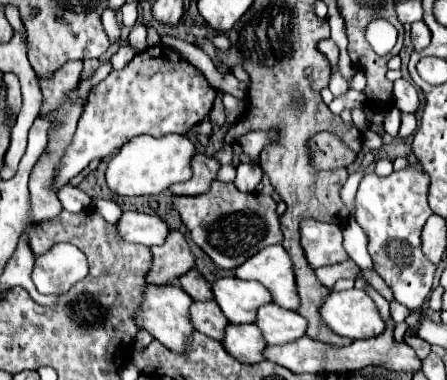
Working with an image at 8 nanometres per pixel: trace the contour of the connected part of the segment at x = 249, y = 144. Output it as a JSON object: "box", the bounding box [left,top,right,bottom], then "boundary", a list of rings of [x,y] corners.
{"box":[238,131,278,158],"boundary":[[[252,131],[250,134],[240,136],[238,144],[242,146],[244,154],[248,154],[250,158],[257,158],[264,149],[264,146],[277,137],[278,135],[275,132]]]}

